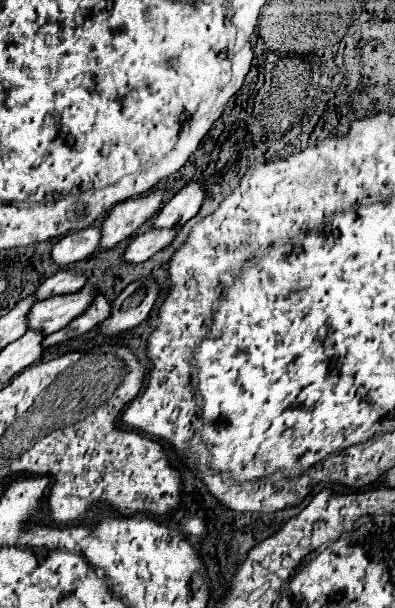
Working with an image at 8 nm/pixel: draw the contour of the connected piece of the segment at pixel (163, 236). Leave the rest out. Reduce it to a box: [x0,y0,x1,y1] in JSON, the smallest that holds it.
[124,229,176,265]

